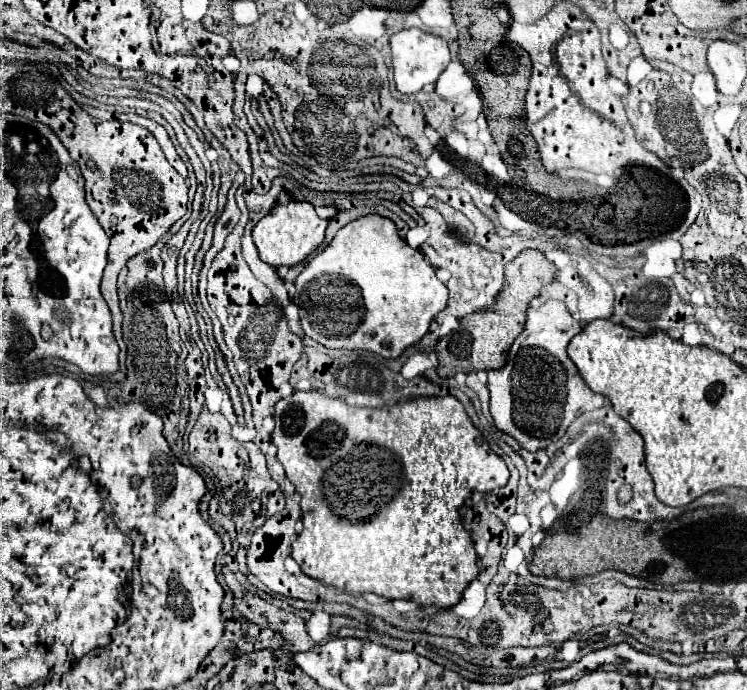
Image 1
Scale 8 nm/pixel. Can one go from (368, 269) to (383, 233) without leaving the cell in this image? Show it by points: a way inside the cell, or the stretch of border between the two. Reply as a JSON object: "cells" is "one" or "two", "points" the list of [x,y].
{"cells":"one","points":[[379,251]]}

